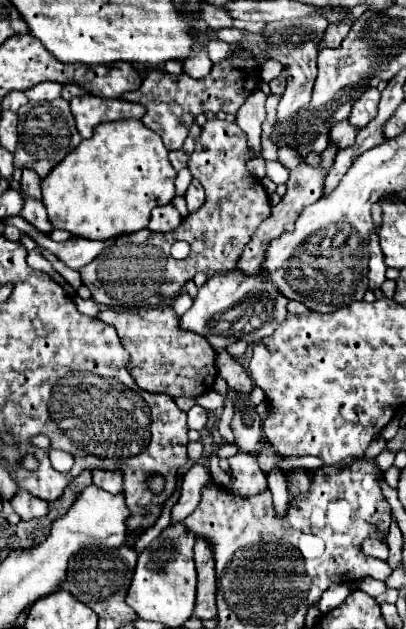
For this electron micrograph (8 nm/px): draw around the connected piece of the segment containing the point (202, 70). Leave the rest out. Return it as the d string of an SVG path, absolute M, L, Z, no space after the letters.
M202 50L194 56L190 56L188 60L182 62L184 64L184 72L192 78L202 78L202 76L208 76L210 74L210 68L212 68L212 60L208 58L208 52Z

